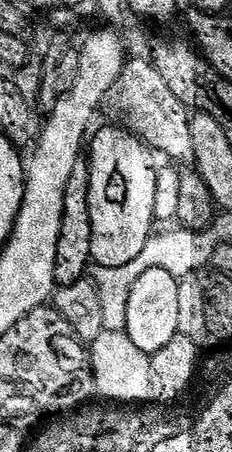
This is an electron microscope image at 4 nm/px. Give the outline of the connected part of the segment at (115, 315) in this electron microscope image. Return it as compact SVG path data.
M177 229L172 233L166 233L158 237L149 236L140 246L138 255L128 264L122 267L106 268L102 266L91 266L88 271L88 277L94 281L98 289L98 297L100 299L100 309L102 311L101 328L108 333L117 335L123 334L126 325L126 299L128 298L128 289L132 285L134 279L147 269L160 269L171 274L174 279L184 277L188 273L195 273L205 268L209 264L208 241L204 235L196 241L194 246L193 232Z

